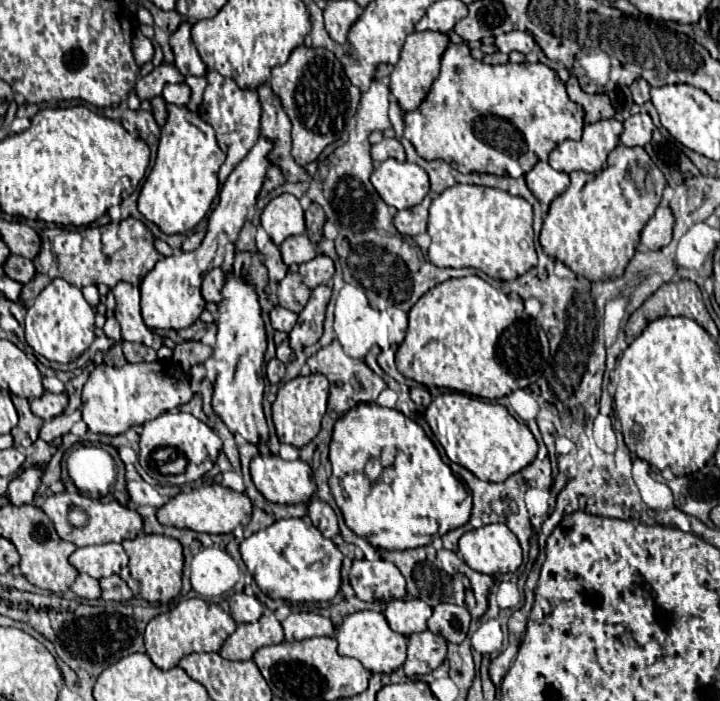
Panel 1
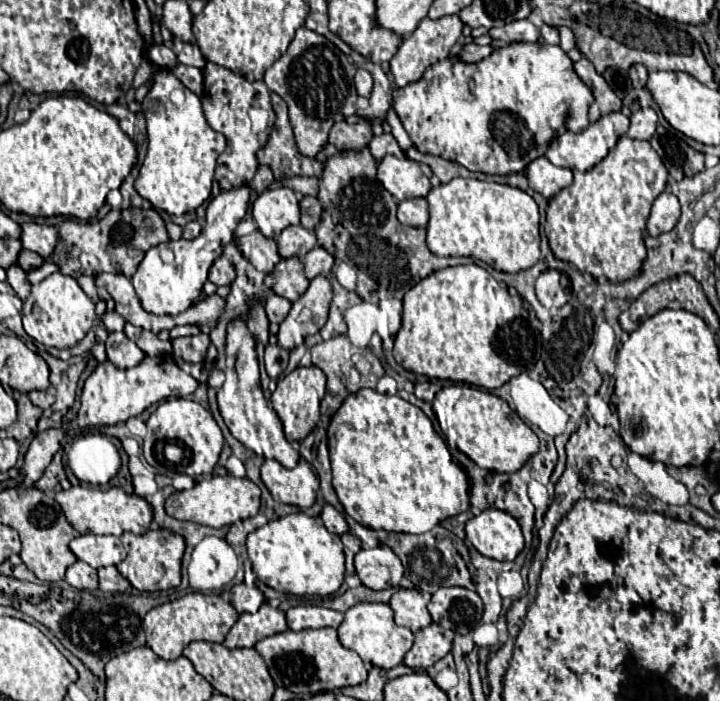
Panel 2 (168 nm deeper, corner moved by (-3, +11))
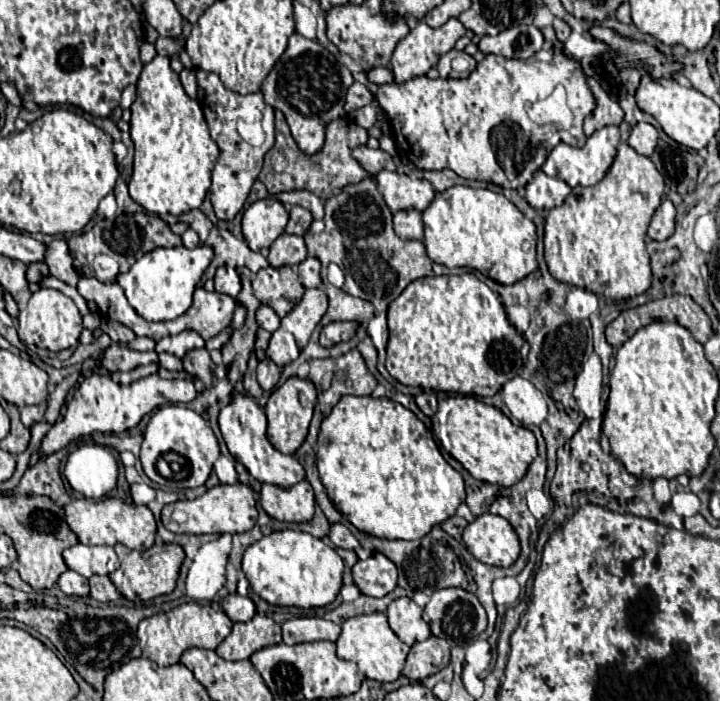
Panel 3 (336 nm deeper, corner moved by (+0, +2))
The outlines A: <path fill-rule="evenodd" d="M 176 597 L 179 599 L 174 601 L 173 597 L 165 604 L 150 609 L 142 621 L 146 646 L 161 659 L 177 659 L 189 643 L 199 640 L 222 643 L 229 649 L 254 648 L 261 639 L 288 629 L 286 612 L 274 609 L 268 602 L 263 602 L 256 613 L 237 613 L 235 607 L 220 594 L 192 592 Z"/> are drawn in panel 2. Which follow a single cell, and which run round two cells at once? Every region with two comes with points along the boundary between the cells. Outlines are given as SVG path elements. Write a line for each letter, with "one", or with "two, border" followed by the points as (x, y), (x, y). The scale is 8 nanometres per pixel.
A: two, border (240, 613), (228, 630), (222, 643)

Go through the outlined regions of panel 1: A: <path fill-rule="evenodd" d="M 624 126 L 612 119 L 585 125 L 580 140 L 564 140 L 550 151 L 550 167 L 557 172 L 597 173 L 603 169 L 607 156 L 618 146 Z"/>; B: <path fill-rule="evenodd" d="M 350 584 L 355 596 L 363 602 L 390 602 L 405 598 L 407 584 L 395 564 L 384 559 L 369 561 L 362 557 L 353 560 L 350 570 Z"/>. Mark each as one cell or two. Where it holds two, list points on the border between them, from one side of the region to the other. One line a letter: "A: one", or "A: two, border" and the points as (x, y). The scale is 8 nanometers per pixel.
A: one
B: one

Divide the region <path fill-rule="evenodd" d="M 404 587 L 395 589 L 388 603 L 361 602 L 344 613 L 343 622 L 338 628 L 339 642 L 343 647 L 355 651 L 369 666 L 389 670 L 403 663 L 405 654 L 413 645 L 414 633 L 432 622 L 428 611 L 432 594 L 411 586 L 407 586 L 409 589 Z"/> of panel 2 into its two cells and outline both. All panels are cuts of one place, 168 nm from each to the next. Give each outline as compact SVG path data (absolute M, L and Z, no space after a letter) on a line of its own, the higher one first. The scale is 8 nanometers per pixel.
M407 586L409 589L403 589L404 587L395 589L388 605L394 611L395 623L407 627L414 634L418 629L428 627L432 622L428 611L432 594L411 586Z
M361 602L350 607L339 625L338 638L343 647L355 651L364 663L384 670L393 669L403 663L405 654L414 642L413 632L407 627L397 625L394 611L388 603L380 602Z

